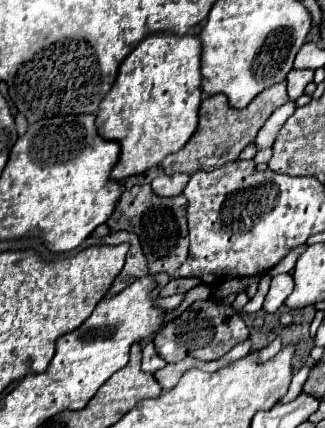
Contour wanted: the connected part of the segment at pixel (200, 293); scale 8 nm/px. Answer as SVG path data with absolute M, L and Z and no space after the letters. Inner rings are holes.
M198 285L198 287L194 287L192 291L188 291L186 293L186 299L184 299L184 303L174 311L176 315L180 315L188 305L192 305L194 301L202 301L202 299L208 299L210 297L210 289L206 287L206 285Z

